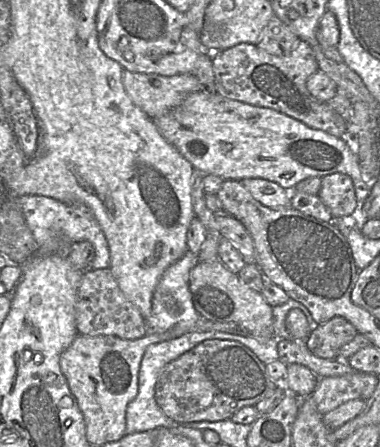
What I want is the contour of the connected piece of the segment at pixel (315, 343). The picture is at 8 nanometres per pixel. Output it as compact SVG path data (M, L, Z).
M336 316L316 326L305 339L305 345L317 357L338 359L341 348L357 334L357 329L349 321Z

